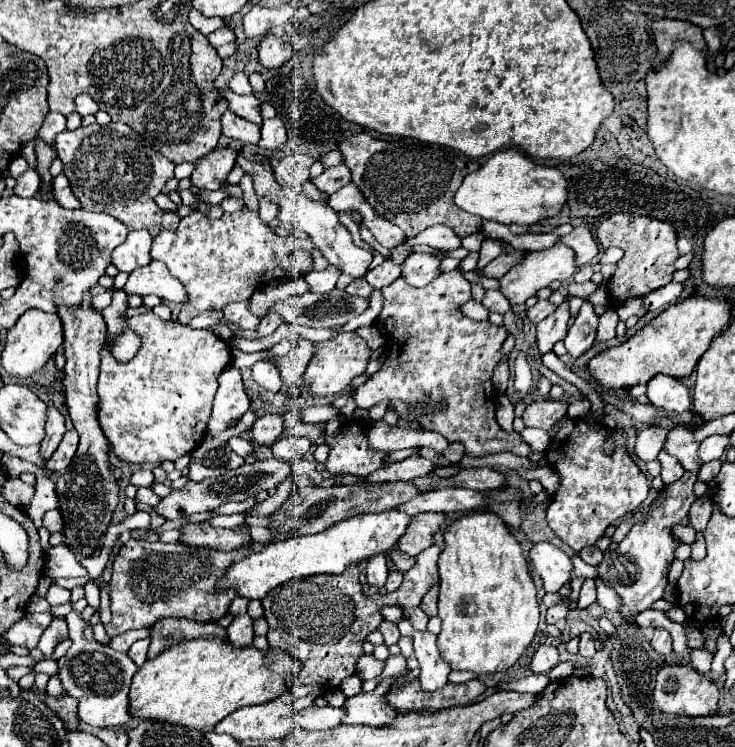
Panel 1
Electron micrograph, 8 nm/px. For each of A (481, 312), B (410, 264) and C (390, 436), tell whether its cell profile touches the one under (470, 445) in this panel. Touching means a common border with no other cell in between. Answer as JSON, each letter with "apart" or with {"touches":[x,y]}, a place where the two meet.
{"A":{"touches":[467,315]},"B":{"touches":[416,286]},"C":{"touches":[434,431]}}

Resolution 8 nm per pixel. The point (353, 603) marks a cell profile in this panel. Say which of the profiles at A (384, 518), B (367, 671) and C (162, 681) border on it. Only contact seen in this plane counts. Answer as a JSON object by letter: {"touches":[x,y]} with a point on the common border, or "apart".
{"A":{"touches":[308,576]},"B":{"touches":[356,662]},"C":{"touches":[290,655]}}

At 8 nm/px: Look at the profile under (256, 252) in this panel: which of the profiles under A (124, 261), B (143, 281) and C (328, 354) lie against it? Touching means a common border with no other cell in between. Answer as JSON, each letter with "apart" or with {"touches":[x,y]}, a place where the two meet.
{"A":{"touches":[150,248]},"B":{"touches":[174,277]},"C":"apart"}

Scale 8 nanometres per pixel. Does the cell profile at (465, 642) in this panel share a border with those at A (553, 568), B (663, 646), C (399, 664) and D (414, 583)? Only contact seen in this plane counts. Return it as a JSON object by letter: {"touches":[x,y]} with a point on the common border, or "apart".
{"A":{"touches":[527,563]},"B":"apart","C":"apart","D":{"touches":[437,567]}}

